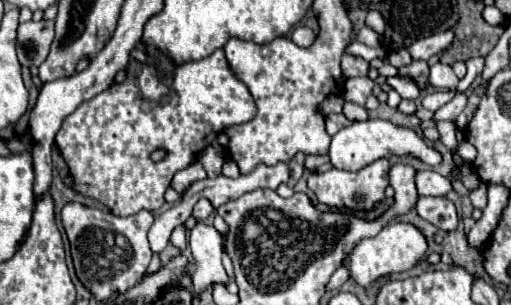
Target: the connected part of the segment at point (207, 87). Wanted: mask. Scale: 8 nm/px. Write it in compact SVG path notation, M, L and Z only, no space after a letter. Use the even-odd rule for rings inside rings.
M216 50L214 54L210 54L210 56L204 58L204 60L186 62L186 64L182 64L182 66L174 66L174 64L172 64L166 56L162 56L160 52L150 52L148 64L140 64L140 62L136 62L136 60L130 62L130 66L128 66L128 80L124 80L122 84L112 84L106 92L102 92L102 94L90 98L88 102L82 102L70 116L66 116L64 122L62 122L62 126L60 126L60 130L58 130L58 134L56 134L56 146L58 146L60 154L62 154L62 158L66 160L68 168L70 168L70 174L72 174L72 178L74 178L74 192L80 192L80 194L84 194L84 196L90 196L90 198L102 202L102 204L104 204L112 214L116 214L116 216L130 216L130 214L136 214L136 212L140 212L140 210L150 210L150 212L152 212L152 210L158 210L158 208L164 204L164 192L166 192L166 188L170 186L172 176L174 176L178 170L182 170L182 168L186 168L188 164L192 164L194 158L198 156L198 152L200 152L202 148L206 148L208 144L212 144L212 142L216 140L216 136L218 136L226 126L244 124L244 122L252 120L254 114L256 114L254 98L252 98L252 94L248 92L248 88L246 88L246 86L234 76L234 72L230 70L230 66L228 66L228 62L226 62L226 56L224 56L224 50ZM166 74L184 76L184 78L174 78L174 80L172 80L172 94L170 94L170 84L164 80ZM144 100L150 100L150 102L154 102L154 104L160 104L160 102L162 102L162 104L156 106L156 108L152 108L150 112L144 112L144 110L142 110L142 102L144 102ZM98 108L102 108L102 110L106 108L106 110L104 110L104 118L100 118L100 124L98 124L98 120L94 120L96 114L98 114ZM154 150L164 150L166 156L164 156L162 160L154 162L154 160L152 160L152 152L154 152Z

